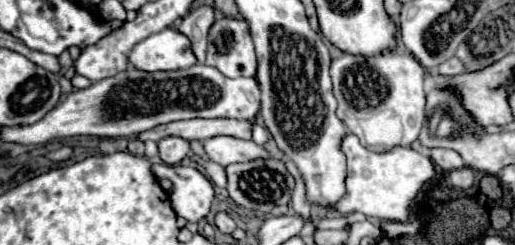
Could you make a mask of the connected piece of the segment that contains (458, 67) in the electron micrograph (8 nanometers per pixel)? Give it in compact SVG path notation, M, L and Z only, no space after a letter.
M452 57L452 59L444 61L442 65L438 65L438 73L440 75L446 75L446 77L460 75L460 73L464 73L464 65L462 65L462 61L458 57Z

